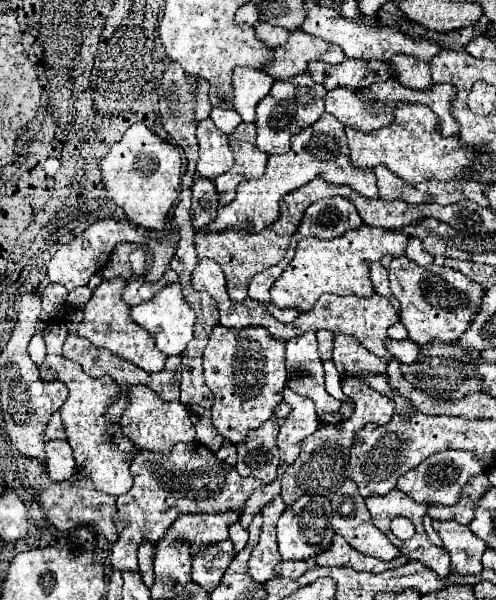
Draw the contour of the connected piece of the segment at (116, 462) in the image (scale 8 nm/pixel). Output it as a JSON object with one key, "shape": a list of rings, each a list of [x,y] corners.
{"shape":[[[50,323],[46,327],[46,347],[48,347],[48,355],[46,355],[46,367],[54,369],[58,379],[62,383],[66,383],[70,395],[64,403],[64,407],[60,407],[60,417],[64,421],[66,427],[66,439],[74,451],[74,459],[76,459],[76,469],[80,475],[92,479],[94,487],[102,493],[108,495],[124,495],[130,487],[132,487],[132,475],[130,475],[130,453],[134,449],[134,443],[120,431],[118,423],[112,423],[110,419],[106,419],[108,407],[120,397],[120,387],[116,385],[116,381],[112,381],[112,377],[104,375],[100,379],[92,379],[90,375],[86,375],[82,371],[82,367],[70,359],[66,359],[62,355],[62,343],[68,335],[68,329],[64,323]]]}

